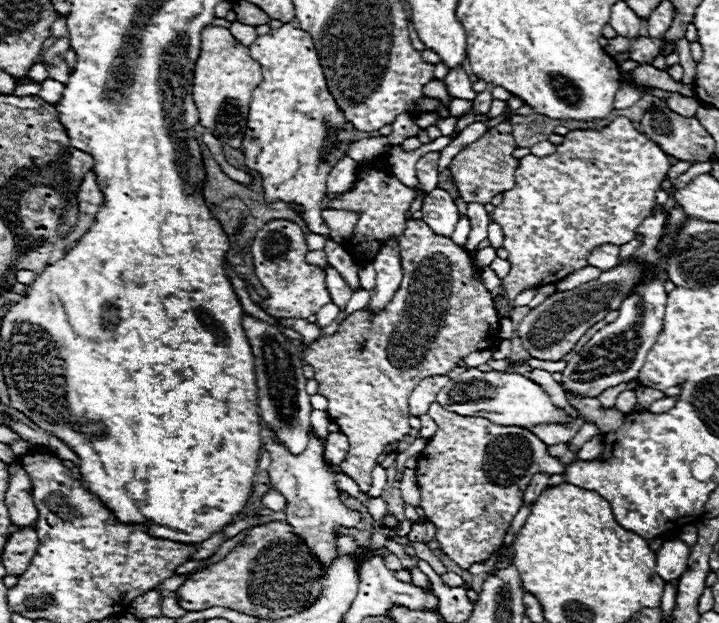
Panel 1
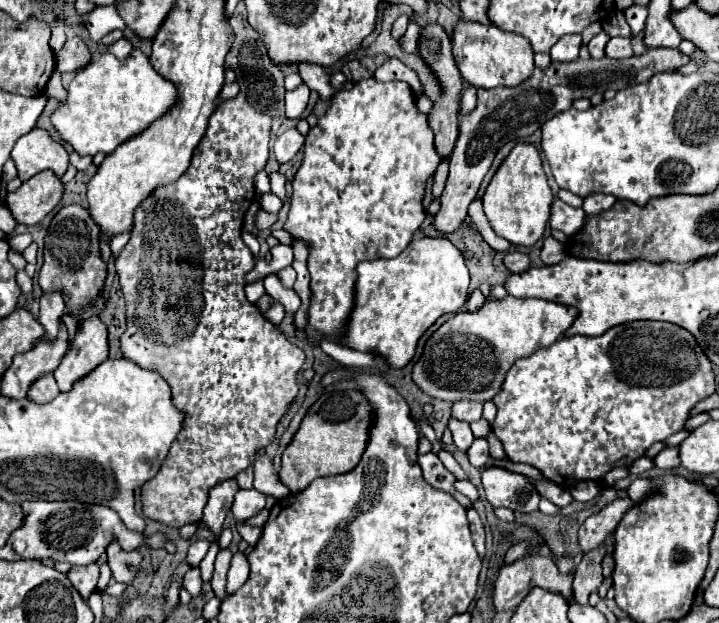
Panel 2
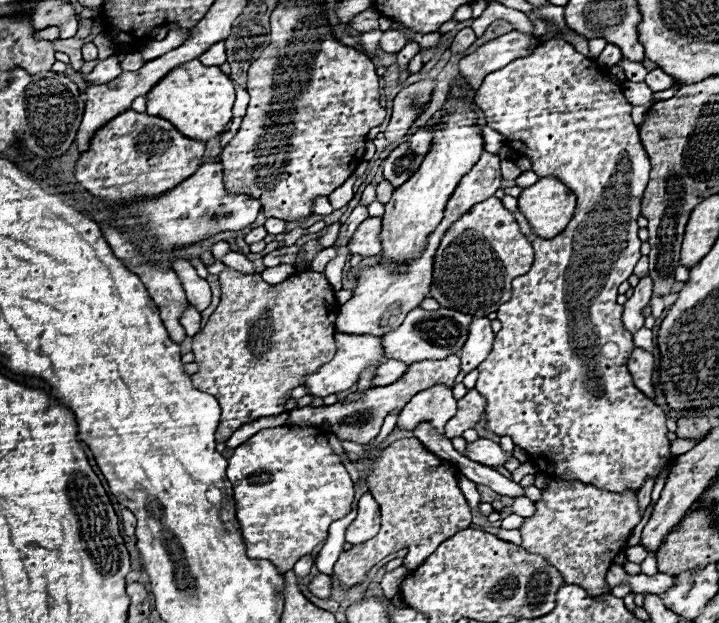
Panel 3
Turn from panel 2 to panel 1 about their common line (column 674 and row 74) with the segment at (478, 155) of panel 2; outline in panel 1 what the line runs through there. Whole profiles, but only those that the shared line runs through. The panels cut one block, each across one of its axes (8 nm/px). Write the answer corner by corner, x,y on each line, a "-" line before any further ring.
58,38
58,40
44,52
44,56
42,56
42,62
44,62
46,68
48,68
48,74
50,74
54,80
62,82
62,84
66,84
66,82
68,82
68,76
70,76
70,72
68,72
68,68
66,68
66,62
64,62
64,52
66,52
68,48
70,48
68,38

